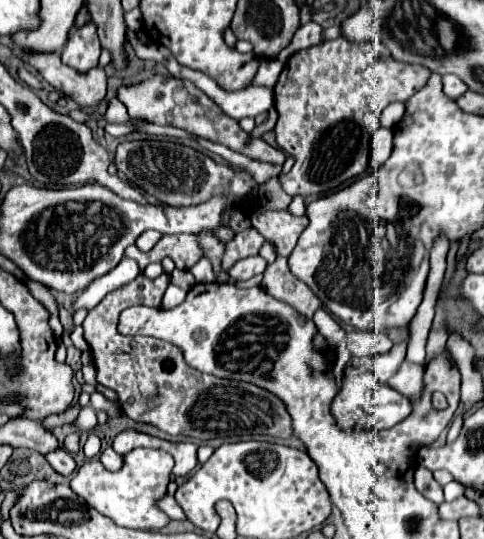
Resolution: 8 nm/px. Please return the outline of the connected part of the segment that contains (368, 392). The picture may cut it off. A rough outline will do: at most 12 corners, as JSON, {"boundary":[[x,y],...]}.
{"boundary":[[374,373],[344,379],[332,401],[342,429],[390,429],[410,401]]}

